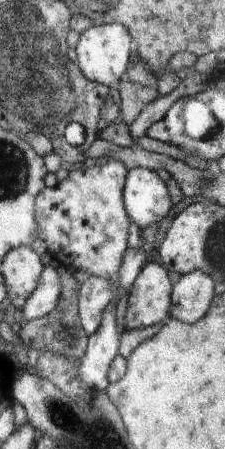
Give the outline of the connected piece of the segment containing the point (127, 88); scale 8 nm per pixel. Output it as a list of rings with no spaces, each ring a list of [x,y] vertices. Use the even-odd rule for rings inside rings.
[[[128,75],[124,76],[117,85],[121,95],[120,117],[126,124],[131,124],[144,106],[155,101],[159,97],[157,90],[150,87],[142,87],[138,83],[132,83],[128,80]]]

